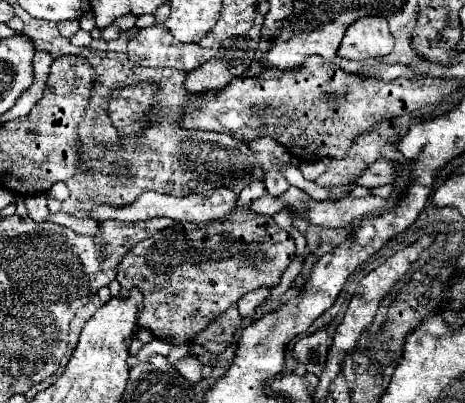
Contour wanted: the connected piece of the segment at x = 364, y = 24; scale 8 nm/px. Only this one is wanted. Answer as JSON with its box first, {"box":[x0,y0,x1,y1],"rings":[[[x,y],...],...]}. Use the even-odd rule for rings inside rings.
{"box":[338,16,394,62],"rings":[[[372,16],[372,18],[362,18],[362,22],[354,22],[354,26],[346,30],[346,38],[342,38],[338,56],[362,62],[368,58],[388,56],[392,48],[394,48],[394,38],[388,30],[388,22],[384,18]]]}

